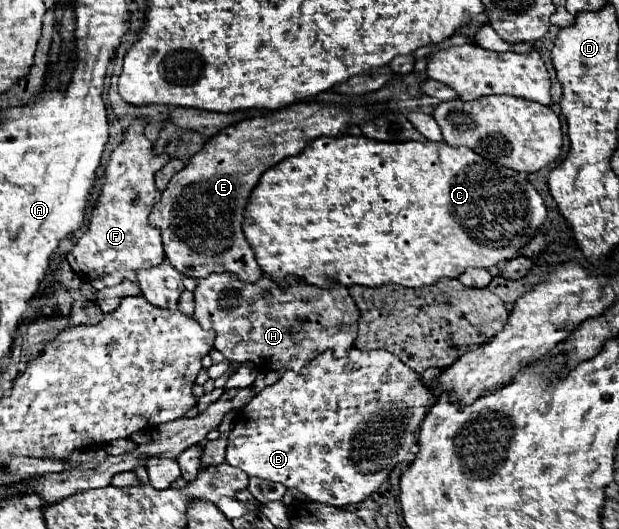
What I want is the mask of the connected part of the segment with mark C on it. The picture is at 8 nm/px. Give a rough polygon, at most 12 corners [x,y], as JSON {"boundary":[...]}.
{"boundary":[[322,136],[244,236],[274,282],[516,258],[536,188],[466,146]]}

